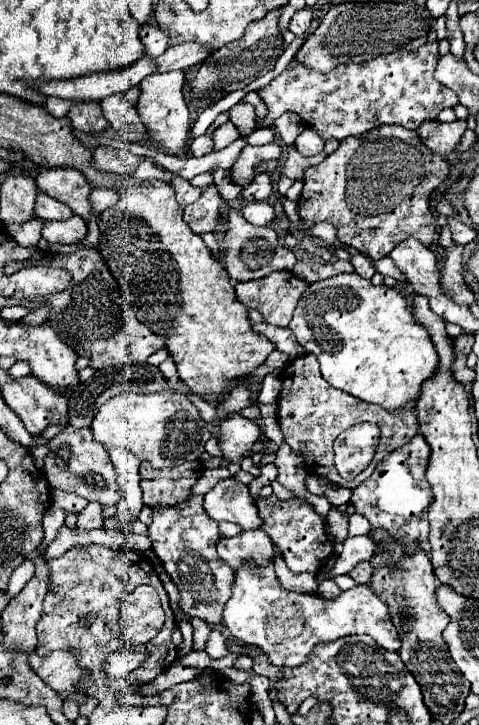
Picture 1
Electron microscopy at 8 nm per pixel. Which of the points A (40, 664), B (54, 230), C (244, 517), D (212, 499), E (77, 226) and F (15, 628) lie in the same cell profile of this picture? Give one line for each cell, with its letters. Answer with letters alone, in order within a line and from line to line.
A
B E
C D
F

